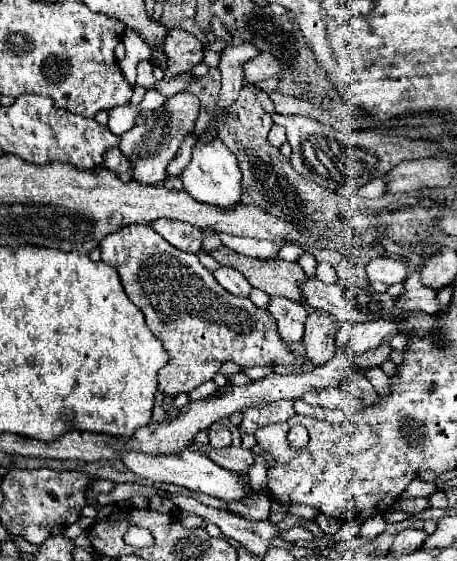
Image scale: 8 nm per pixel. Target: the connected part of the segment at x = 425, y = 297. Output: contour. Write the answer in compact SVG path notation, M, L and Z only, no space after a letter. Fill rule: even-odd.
M420 270L404 280L404 292L396 298L394 306L398 306L404 314L410 314L410 310L422 310L424 314L434 314L440 310L436 290L426 290L426 286L422 286Z

